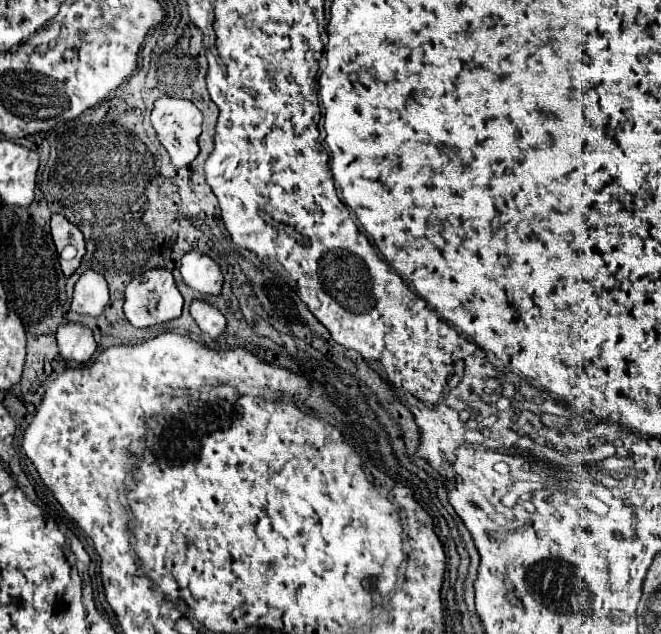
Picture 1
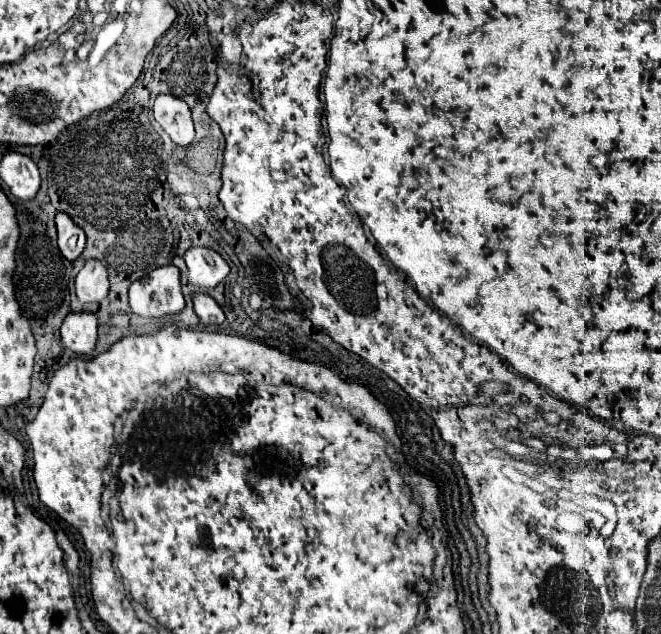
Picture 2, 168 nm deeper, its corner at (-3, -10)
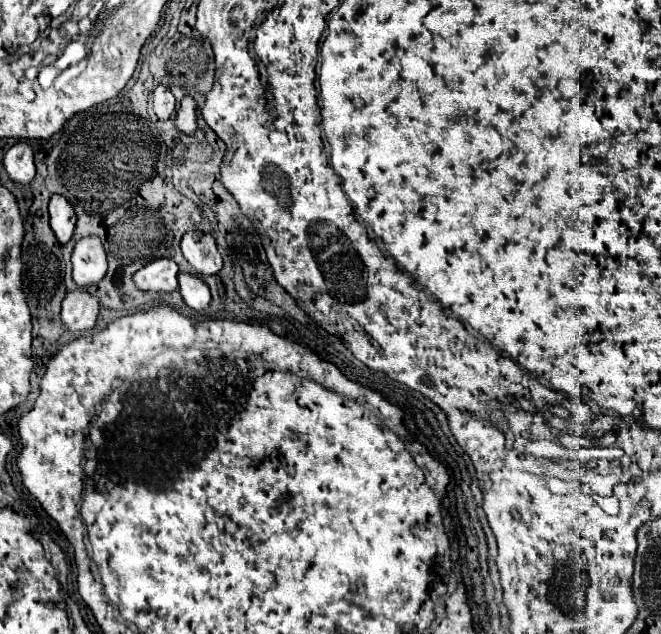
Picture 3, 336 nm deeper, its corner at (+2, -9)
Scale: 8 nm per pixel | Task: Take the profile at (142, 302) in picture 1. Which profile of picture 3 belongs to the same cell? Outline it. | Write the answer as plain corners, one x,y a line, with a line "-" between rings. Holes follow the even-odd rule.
156,259
136,271
132,279
138,291
172,293
178,287
178,265
172,259

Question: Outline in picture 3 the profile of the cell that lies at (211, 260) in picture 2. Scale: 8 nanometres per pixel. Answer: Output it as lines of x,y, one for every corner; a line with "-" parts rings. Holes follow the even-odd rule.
190,231
182,237
180,247
182,247
186,261
194,267
198,275
202,277
216,275
222,269
222,257
218,253
218,247
212,235

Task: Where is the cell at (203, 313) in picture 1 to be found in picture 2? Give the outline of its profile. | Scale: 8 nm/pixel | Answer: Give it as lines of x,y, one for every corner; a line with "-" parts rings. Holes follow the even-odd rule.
193,292
191,298
193,298
195,314
201,318
201,322
203,322
205,326
209,326
209,324
221,326
221,324
225,322
225,314
223,314
223,310
219,308
219,304
217,304
209,294

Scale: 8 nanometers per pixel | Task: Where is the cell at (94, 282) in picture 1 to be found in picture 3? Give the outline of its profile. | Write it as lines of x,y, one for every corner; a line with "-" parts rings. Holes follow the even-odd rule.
84,237
72,251
72,279
78,287
96,285
106,275
106,253
98,237

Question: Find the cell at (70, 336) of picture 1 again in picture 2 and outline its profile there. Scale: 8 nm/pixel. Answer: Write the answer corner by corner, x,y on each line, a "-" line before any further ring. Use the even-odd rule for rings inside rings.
69,312
61,326
61,342
77,354
91,354
97,342
97,316
91,312

